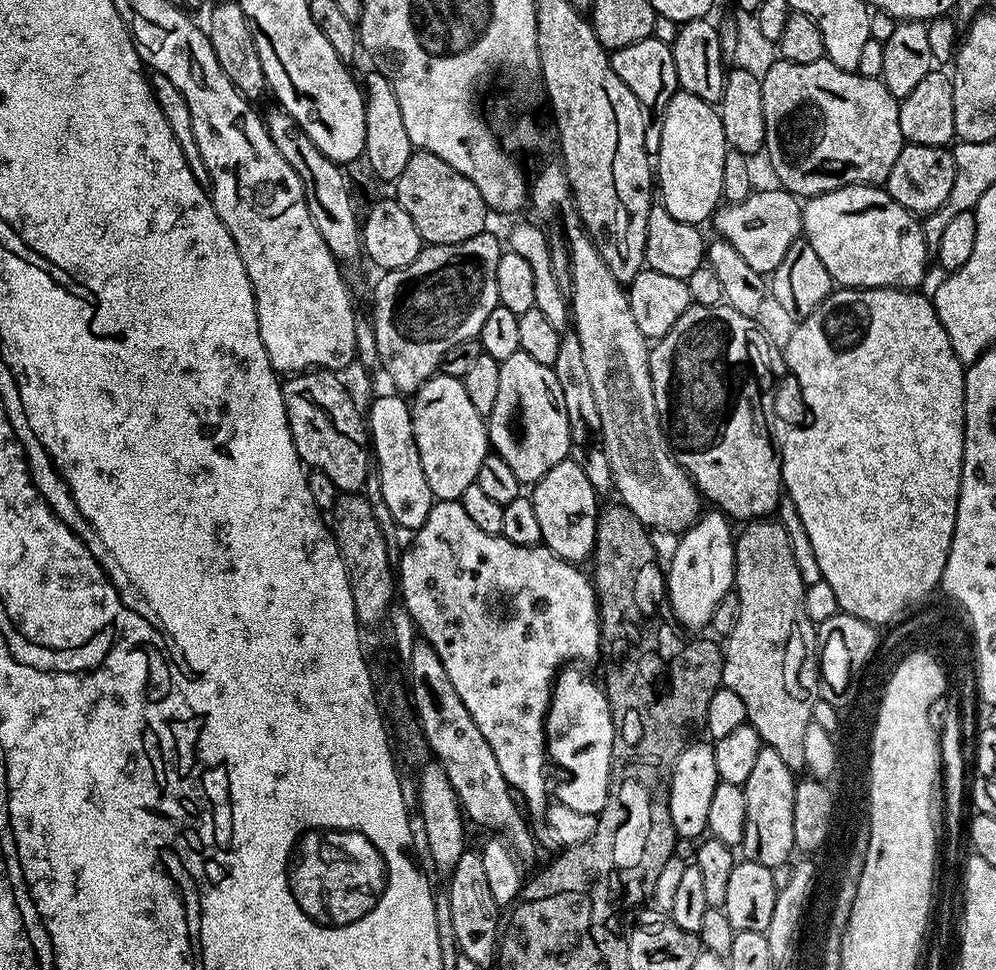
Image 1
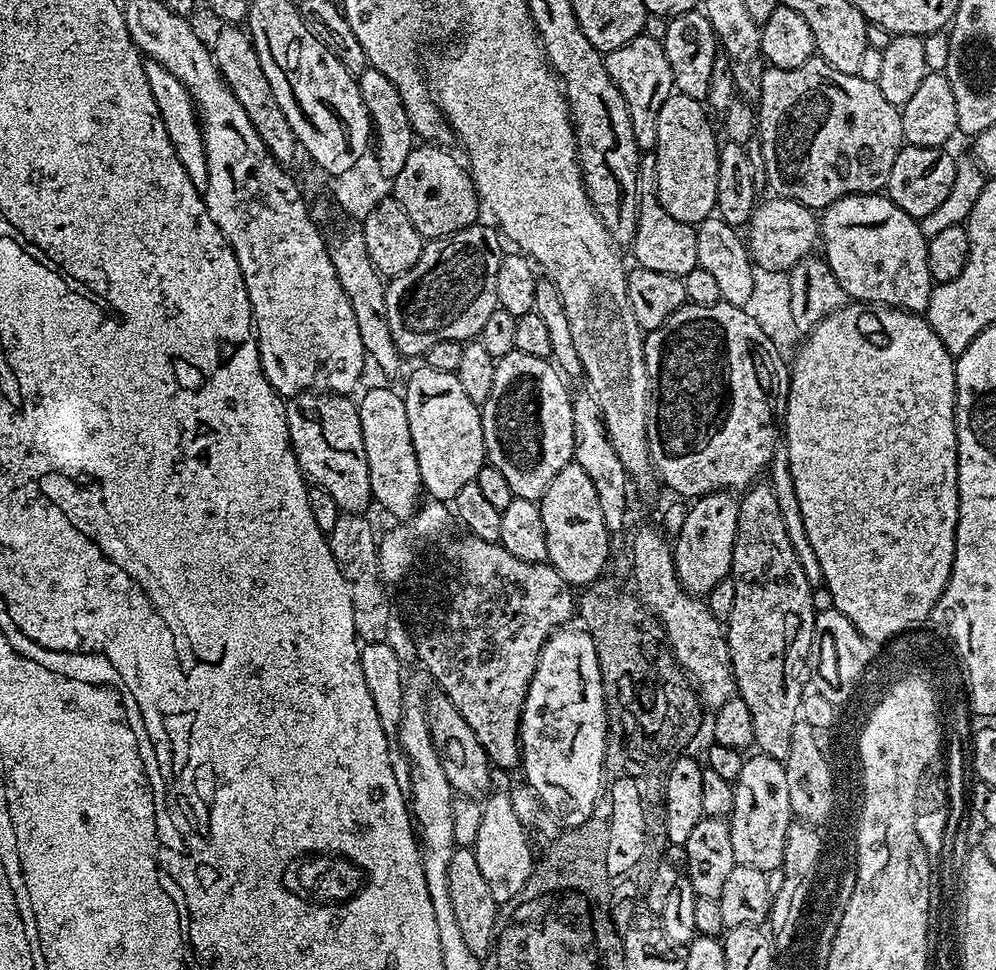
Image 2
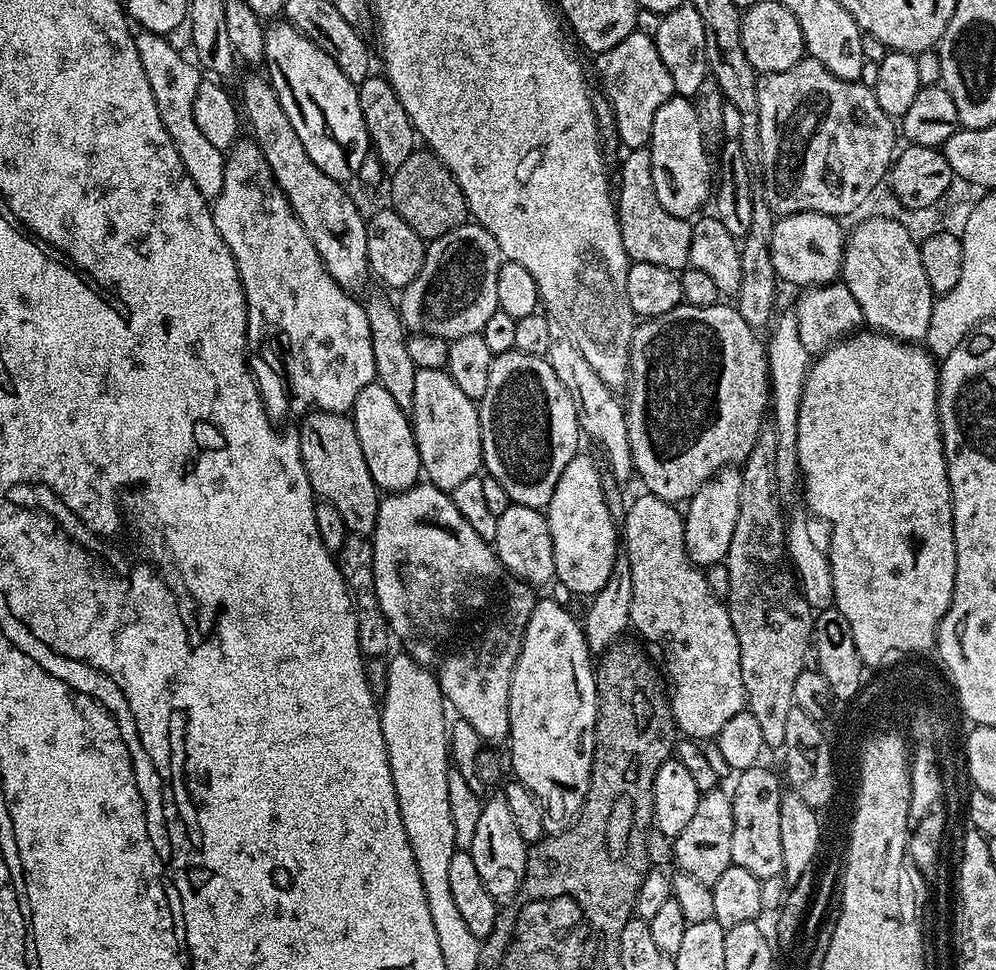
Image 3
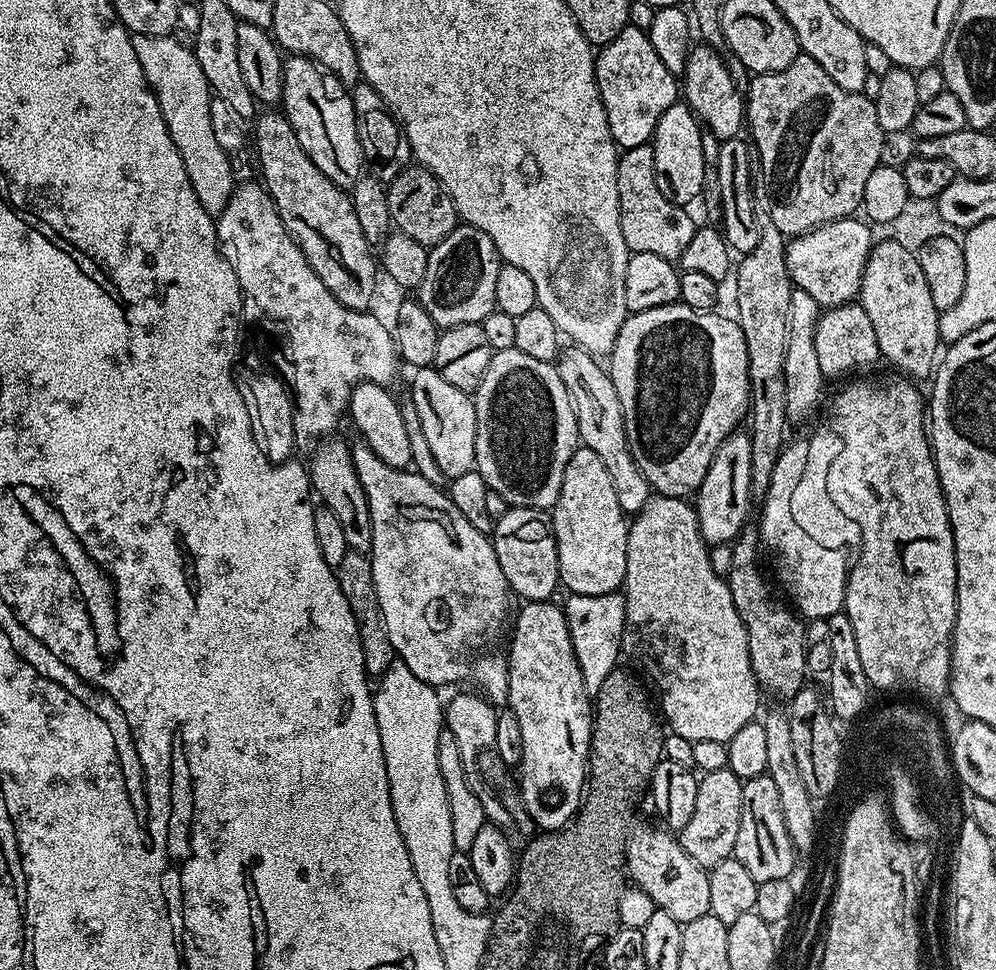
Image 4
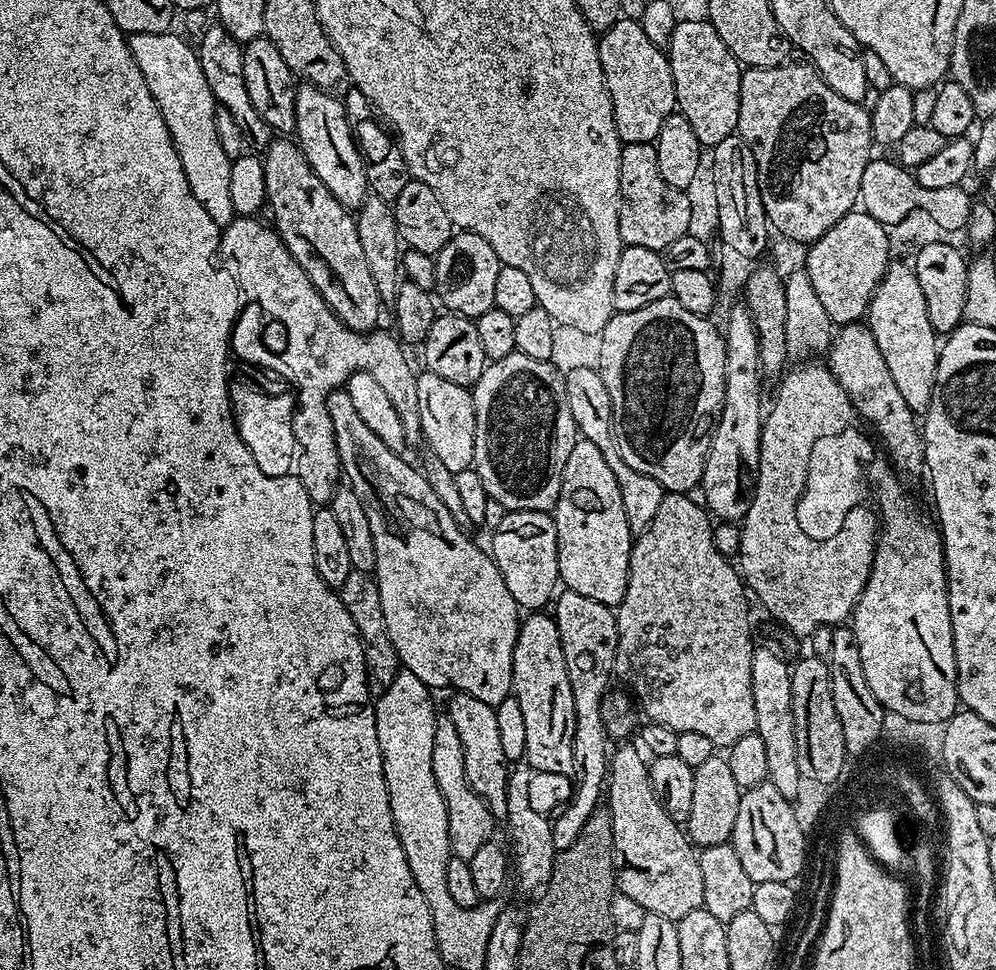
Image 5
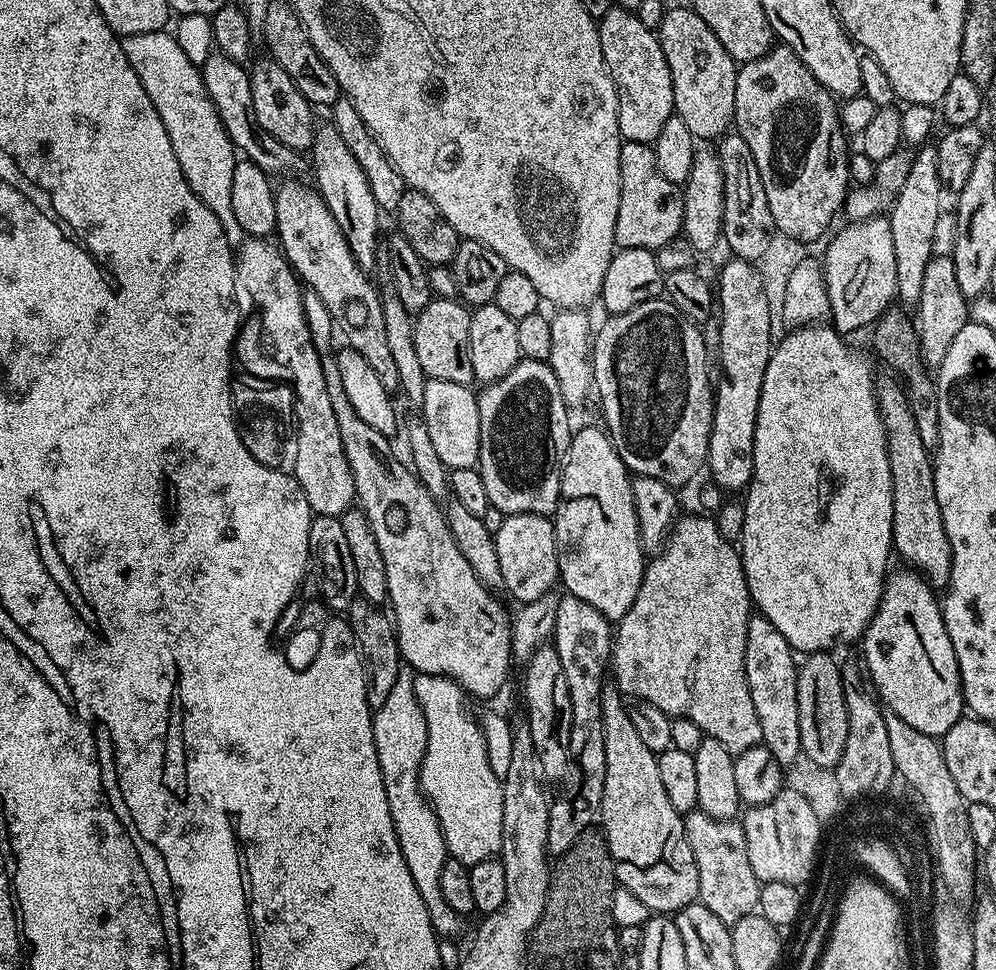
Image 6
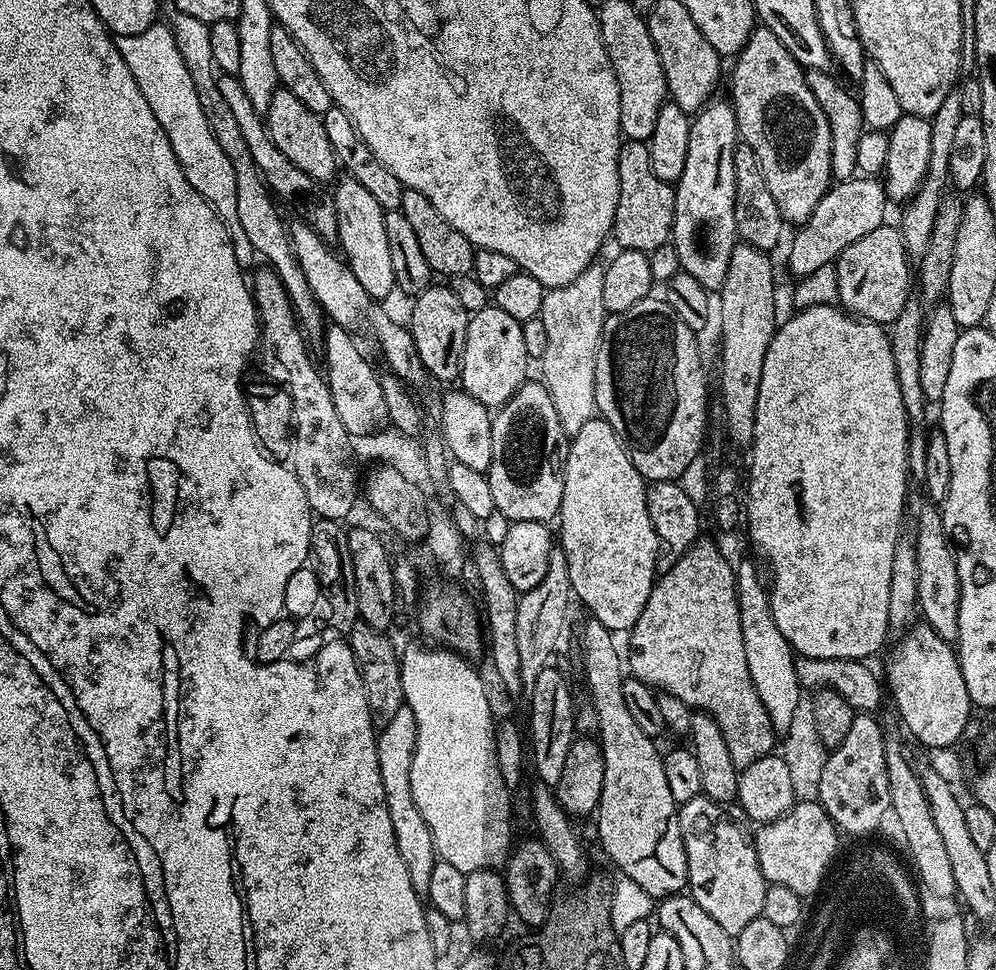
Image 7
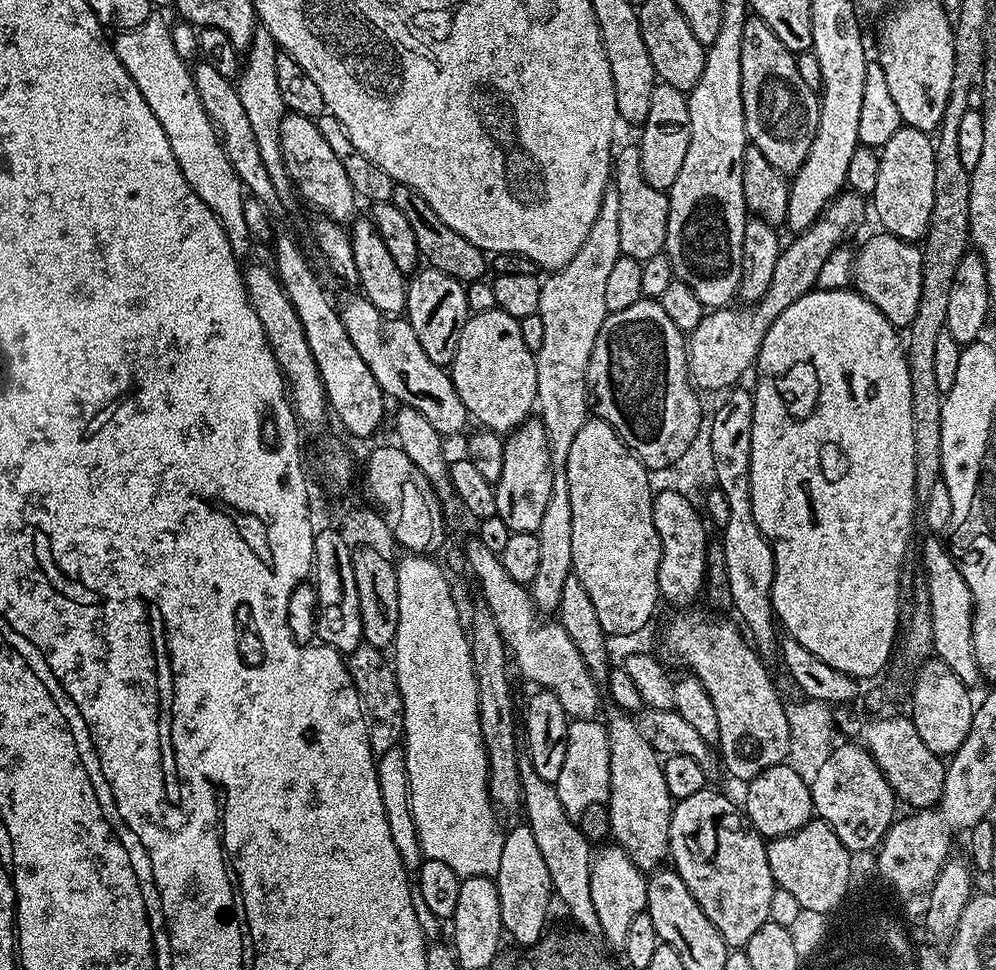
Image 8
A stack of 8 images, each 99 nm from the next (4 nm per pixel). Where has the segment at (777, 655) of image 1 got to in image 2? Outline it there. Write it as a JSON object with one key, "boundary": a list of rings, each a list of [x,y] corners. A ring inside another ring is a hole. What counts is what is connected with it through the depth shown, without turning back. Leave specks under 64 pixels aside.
{"boundary":[[[771,483],[753,484],[739,497],[738,503],[738,530],[734,538],[730,573],[735,589],[734,606],[726,621],[732,673],[737,693],[742,702],[746,702],[750,718],[754,718],[755,747],[763,755],[784,762],[790,752],[791,735],[801,715],[801,700],[809,687],[810,657],[816,639],[817,609],[812,608],[814,588],[802,570],[802,562],[798,562],[790,534],[786,534],[786,522],[782,522],[782,510],[778,510],[778,498],[774,498]]]}

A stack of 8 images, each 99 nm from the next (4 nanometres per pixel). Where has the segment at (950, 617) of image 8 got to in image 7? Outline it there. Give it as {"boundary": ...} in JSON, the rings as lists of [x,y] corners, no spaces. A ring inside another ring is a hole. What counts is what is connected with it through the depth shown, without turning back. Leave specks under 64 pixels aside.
{"boundary":[[[925,503],[917,520],[917,603],[923,623],[932,627],[938,638],[955,642],[958,638],[958,602],[960,601],[960,579],[952,541],[944,529],[941,509],[935,503]]]}

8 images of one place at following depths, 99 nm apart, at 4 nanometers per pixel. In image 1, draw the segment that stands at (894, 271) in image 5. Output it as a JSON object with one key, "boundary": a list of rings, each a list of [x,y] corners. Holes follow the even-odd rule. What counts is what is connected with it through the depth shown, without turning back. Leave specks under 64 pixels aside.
{"boundary":[[[851,184],[829,192],[819,192],[803,201],[800,213],[803,239],[814,246],[814,254],[826,266],[837,285],[845,288],[907,288],[921,287],[930,264],[930,249],[924,240],[921,221],[908,212],[883,187]]]}

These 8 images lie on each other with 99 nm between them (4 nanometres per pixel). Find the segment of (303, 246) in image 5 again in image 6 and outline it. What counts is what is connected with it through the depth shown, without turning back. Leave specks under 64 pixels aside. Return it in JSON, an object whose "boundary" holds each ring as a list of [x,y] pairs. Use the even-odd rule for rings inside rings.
{"boundary":[[[288,178],[283,181],[284,184],[275,189],[276,193],[276,230],[275,235],[280,236],[278,239],[279,247],[282,254],[287,258],[292,269],[296,271],[297,277],[307,287],[314,290],[314,294],[318,294],[318,298],[322,298],[322,302],[326,302],[326,310],[330,310],[333,325],[345,336],[347,347],[358,350],[358,354],[362,354],[362,358],[366,358],[366,362],[370,362],[370,366],[374,366],[374,374],[378,374],[378,378],[382,381],[382,386],[386,386],[389,394],[396,394],[401,391],[400,378],[398,369],[395,366],[394,357],[390,354],[389,341],[386,338],[386,325],[383,317],[383,302],[381,293],[376,293],[374,285],[368,281],[369,277],[358,266],[358,262],[354,262],[354,254],[350,254],[350,246],[346,242],[346,238],[342,234],[342,230],[338,230],[338,222],[334,222],[334,214],[330,214],[330,210],[326,206],[326,202],[321,198],[320,193],[315,187],[299,184],[301,181],[296,178]]]}

